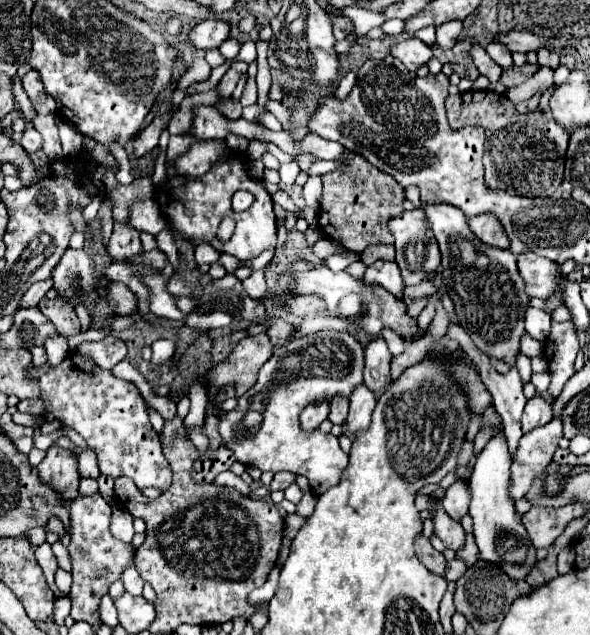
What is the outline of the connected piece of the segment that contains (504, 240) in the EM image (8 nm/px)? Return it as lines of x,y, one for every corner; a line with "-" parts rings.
482,213
482,215
470,217
468,223
470,223
470,229
478,235
478,239
482,239
486,245
494,245
500,249
510,247
510,239
506,237
504,227
496,215

